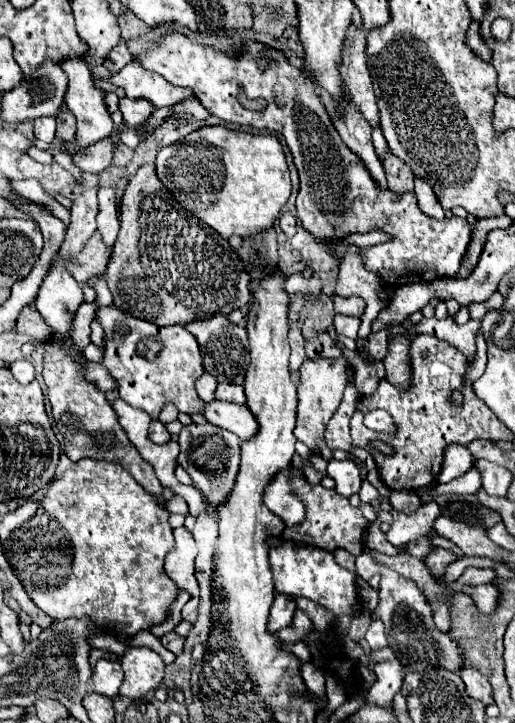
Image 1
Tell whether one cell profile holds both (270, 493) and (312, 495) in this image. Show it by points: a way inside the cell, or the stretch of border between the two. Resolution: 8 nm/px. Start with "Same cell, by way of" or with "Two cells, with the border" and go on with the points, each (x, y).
Two cells, with the border (285, 527), (292, 527), (302, 523), (307, 512), (306, 504), (293, 491), (292, 476), (296, 471)

